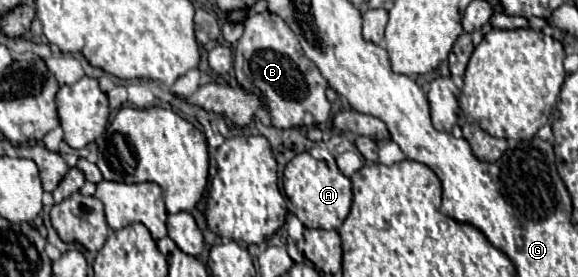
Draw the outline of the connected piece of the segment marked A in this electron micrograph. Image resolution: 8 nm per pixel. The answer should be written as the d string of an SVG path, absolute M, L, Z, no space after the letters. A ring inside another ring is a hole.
M315 146L312 151L294 157L284 169L284 193L290 199L288 211L296 215L304 227L318 229L340 229L350 213L352 205L352 185L350 179L338 169L334 156L328 149Z

